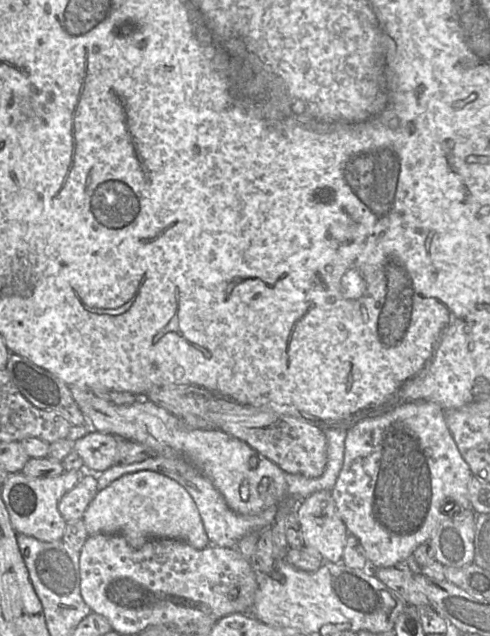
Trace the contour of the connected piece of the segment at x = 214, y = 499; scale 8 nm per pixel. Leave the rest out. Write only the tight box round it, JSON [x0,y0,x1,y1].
[97,456,278,547]

